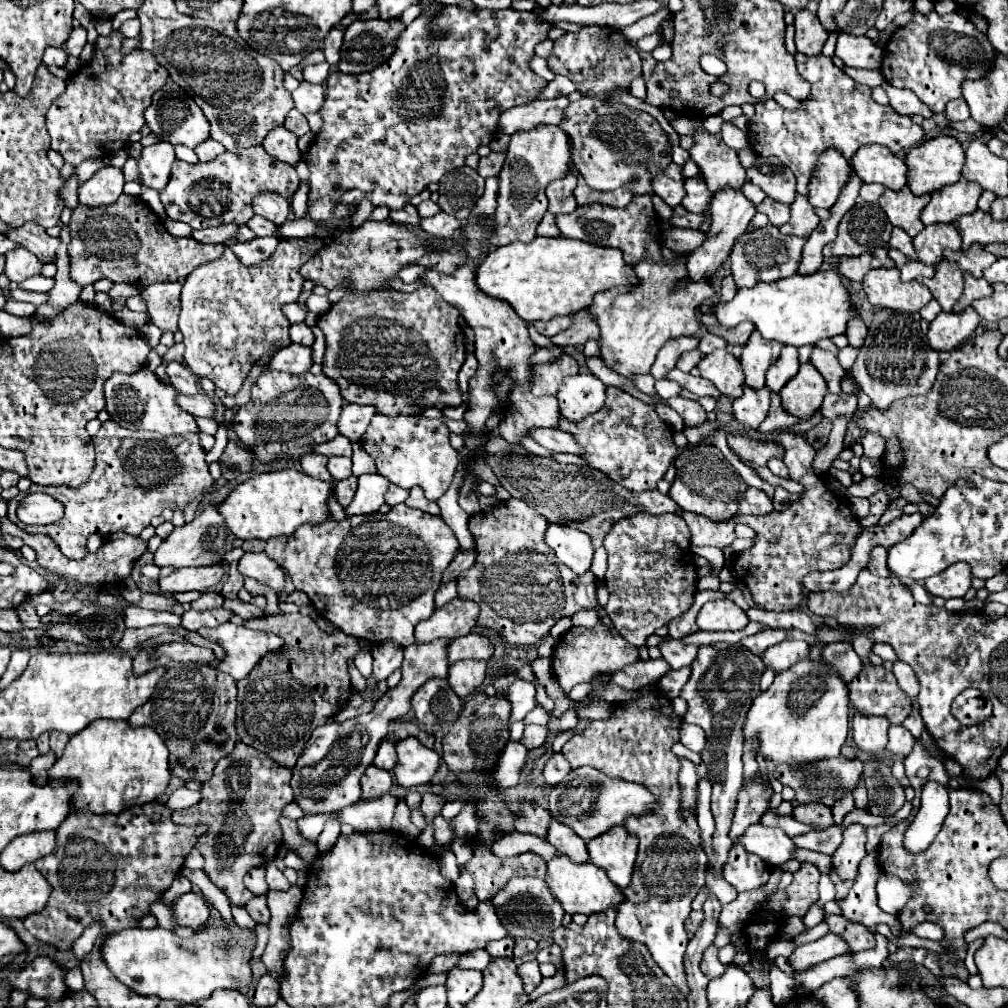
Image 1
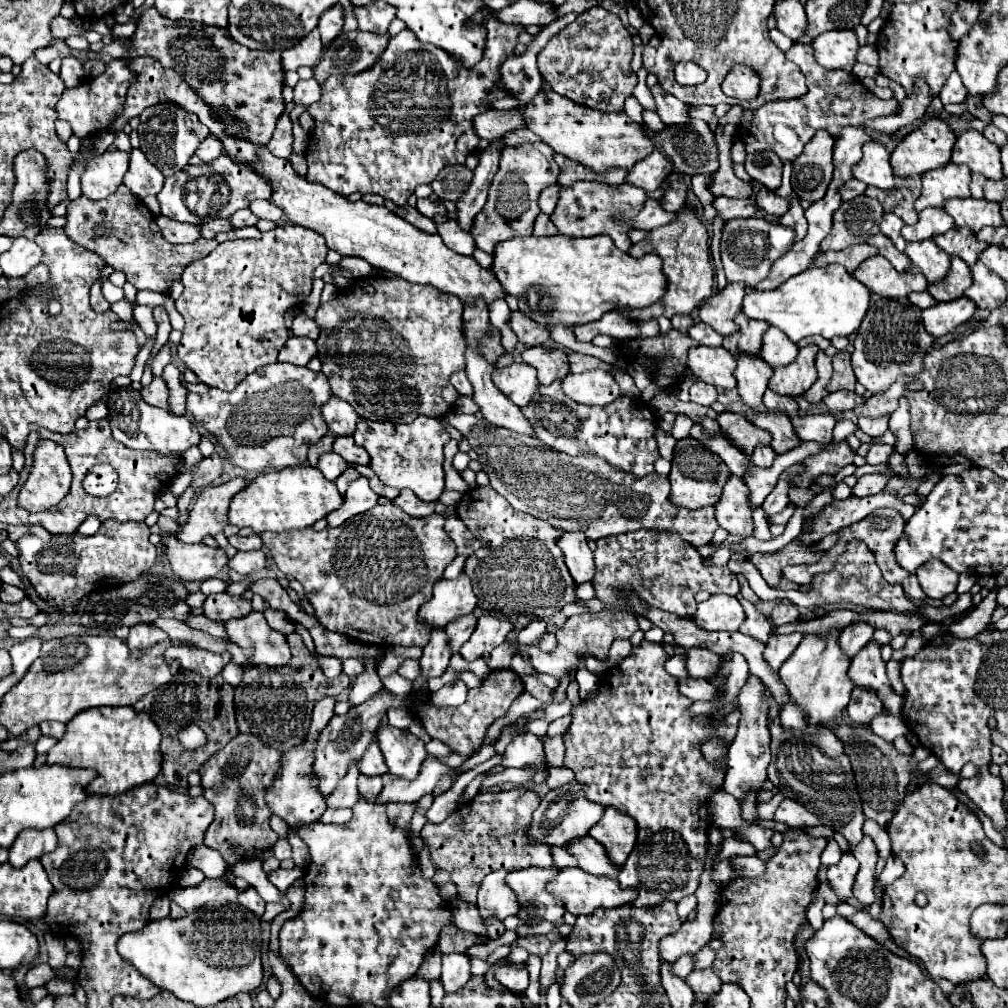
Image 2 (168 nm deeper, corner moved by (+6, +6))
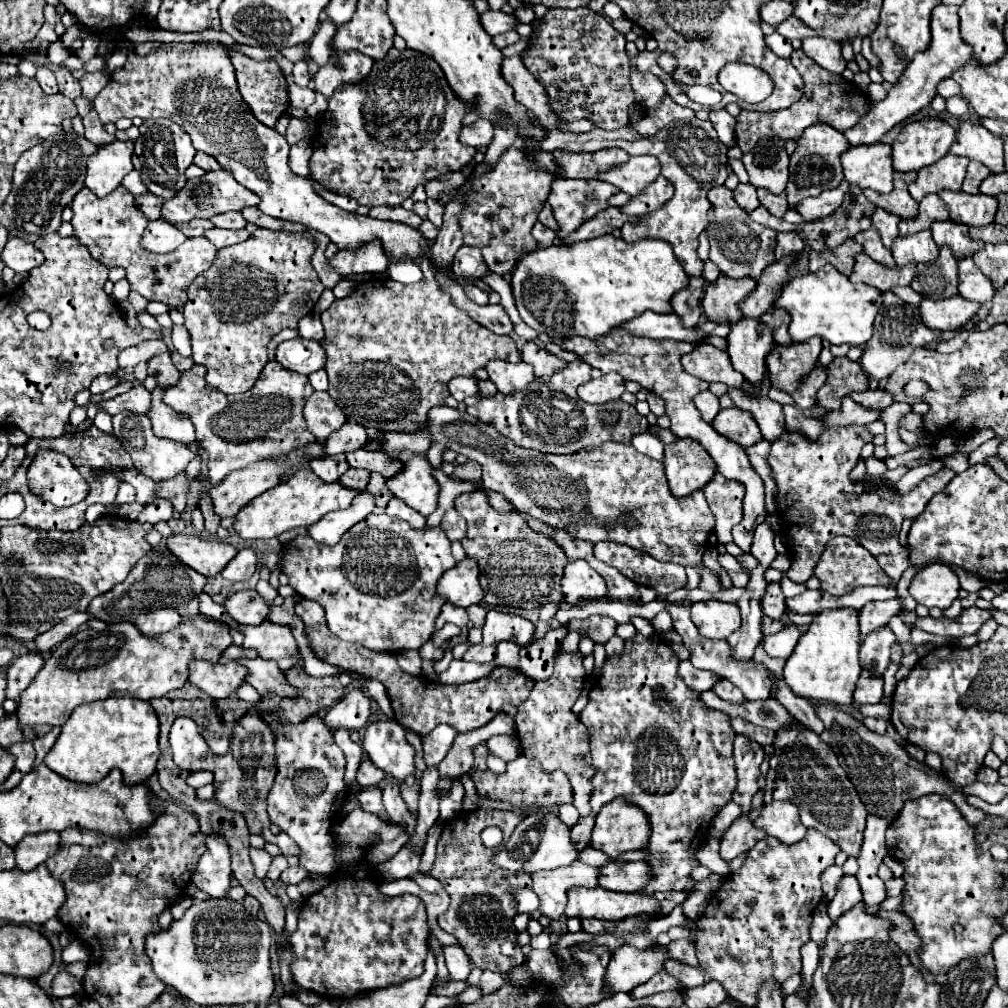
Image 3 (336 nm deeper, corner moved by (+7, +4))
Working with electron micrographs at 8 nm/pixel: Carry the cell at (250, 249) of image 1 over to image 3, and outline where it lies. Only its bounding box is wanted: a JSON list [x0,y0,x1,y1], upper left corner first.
[204,229,250,249]

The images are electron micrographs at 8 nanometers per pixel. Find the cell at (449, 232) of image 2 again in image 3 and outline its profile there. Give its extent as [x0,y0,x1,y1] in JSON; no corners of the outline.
[452,245,484,277]

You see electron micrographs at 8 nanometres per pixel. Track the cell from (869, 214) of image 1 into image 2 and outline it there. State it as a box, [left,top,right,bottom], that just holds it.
[821,195,881,251]

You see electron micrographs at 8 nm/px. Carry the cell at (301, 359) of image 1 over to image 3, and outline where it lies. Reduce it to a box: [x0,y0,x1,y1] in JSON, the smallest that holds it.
[276,337,326,375]

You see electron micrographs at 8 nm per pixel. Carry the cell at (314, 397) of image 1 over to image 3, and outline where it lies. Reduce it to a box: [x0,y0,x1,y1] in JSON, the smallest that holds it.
[164,361,318,485]

